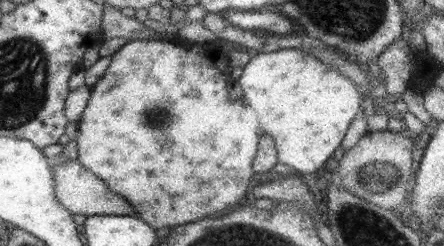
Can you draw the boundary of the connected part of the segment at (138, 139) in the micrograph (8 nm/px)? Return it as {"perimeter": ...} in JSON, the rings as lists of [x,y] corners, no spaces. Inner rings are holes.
{"perimeter":[[[217,38],[211,42],[180,42],[180,41],[161,41],[159,39],[149,40],[131,40],[123,44],[113,55],[109,61],[109,65],[103,73],[103,77],[90,87],[90,92],[86,105],[77,121],[77,131],[75,143],[77,146],[77,161],[87,171],[106,185],[106,187],[119,195],[125,202],[135,209],[137,219],[145,221],[153,230],[159,230],[159,227],[173,227],[173,225],[183,225],[183,223],[191,223],[191,221],[199,221],[203,217],[209,217],[215,211],[221,211],[233,203],[237,203],[247,185],[249,185],[249,177],[251,173],[251,161],[255,157],[255,149],[257,149],[257,139],[260,135],[267,134],[265,131],[273,131],[279,129],[277,127],[277,119],[271,121],[269,117],[261,117],[257,115],[255,109],[251,109],[249,105],[241,105],[237,101],[229,99],[227,93],[227,79],[229,79],[230,67],[244,65],[250,59],[249,52],[240,52],[233,45],[232,41]]]}

